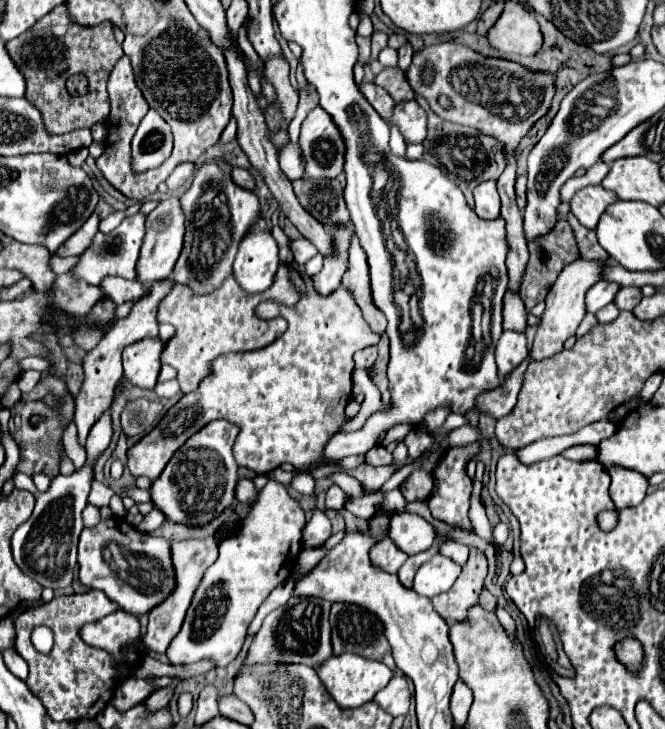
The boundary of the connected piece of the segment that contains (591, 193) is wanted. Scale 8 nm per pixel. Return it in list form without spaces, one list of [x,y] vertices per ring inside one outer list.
[[[586,186],[570,200],[570,208],[582,226],[596,228],[606,206],[614,204],[616,200],[616,194],[604,190],[604,186]]]

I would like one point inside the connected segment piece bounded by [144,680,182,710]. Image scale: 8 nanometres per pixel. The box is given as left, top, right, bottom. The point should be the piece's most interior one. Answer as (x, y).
(160, 698)

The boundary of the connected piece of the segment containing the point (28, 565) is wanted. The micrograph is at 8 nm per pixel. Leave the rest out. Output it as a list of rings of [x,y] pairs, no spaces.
[[[106,410],[102,414],[102,418],[92,426],[92,430],[86,438],[88,460],[82,470],[76,470],[72,476],[56,476],[46,492],[38,492],[30,476],[26,476],[26,474],[14,476],[16,488],[28,490],[36,498],[34,514],[24,524],[20,524],[12,536],[14,562],[26,576],[36,580],[44,588],[52,588],[52,590],[68,588],[68,586],[72,586],[72,582],[78,574],[76,546],[78,546],[78,536],[84,528],[82,510],[88,504],[88,492],[90,492],[90,484],[94,480],[92,466],[94,466],[96,458],[100,456],[100,452],[108,448],[110,438],[112,438],[112,422],[110,422],[110,410]]]

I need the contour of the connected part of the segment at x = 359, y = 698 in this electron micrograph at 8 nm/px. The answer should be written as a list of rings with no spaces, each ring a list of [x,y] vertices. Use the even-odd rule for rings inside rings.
[[[342,654],[342,656],[332,656],[324,664],[320,664],[318,676],[320,676],[322,684],[326,686],[326,690],[330,692],[330,696],[342,708],[358,708],[358,706],[366,704],[368,700],[372,700],[376,696],[376,692],[382,690],[390,682],[394,672],[388,666],[384,666],[382,662],[360,658],[358,654]]]

